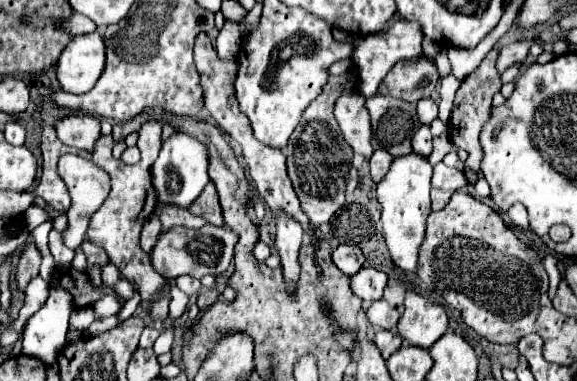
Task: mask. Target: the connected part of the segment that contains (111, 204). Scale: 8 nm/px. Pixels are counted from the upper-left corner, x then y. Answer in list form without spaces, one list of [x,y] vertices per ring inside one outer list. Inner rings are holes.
[[[155,119],[141,125],[137,141],[141,159],[134,165],[126,165],[111,155],[111,147],[113,147],[111,135],[101,135],[99,141],[95,143],[93,153],[87,153],[87,151],[81,153],[83,157],[89,157],[95,161],[99,167],[107,169],[107,173],[111,175],[111,193],[109,193],[107,201],[101,205],[101,209],[91,217],[87,237],[91,243],[95,243],[107,251],[111,263],[115,263],[121,269],[123,277],[127,277],[129,281],[133,281],[137,285],[143,301],[153,301],[159,293],[165,291],[165,279],[153,269],[149,255],[143,249],[139,249],[141,227],[157,205],[155,189],[151,185],[151,166],[158,157],[162,146],[161,134],[162,124]]]

